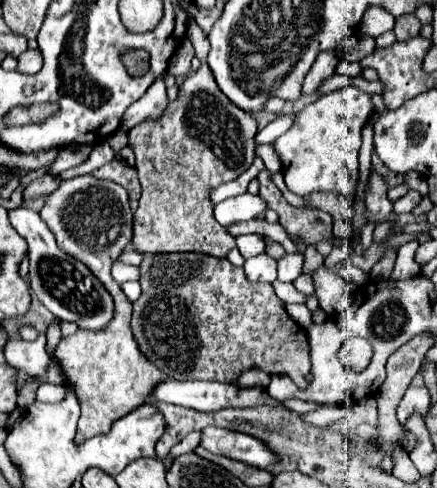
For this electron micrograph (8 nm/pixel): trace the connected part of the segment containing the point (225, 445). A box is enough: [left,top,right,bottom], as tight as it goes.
[199,428,277,468]

